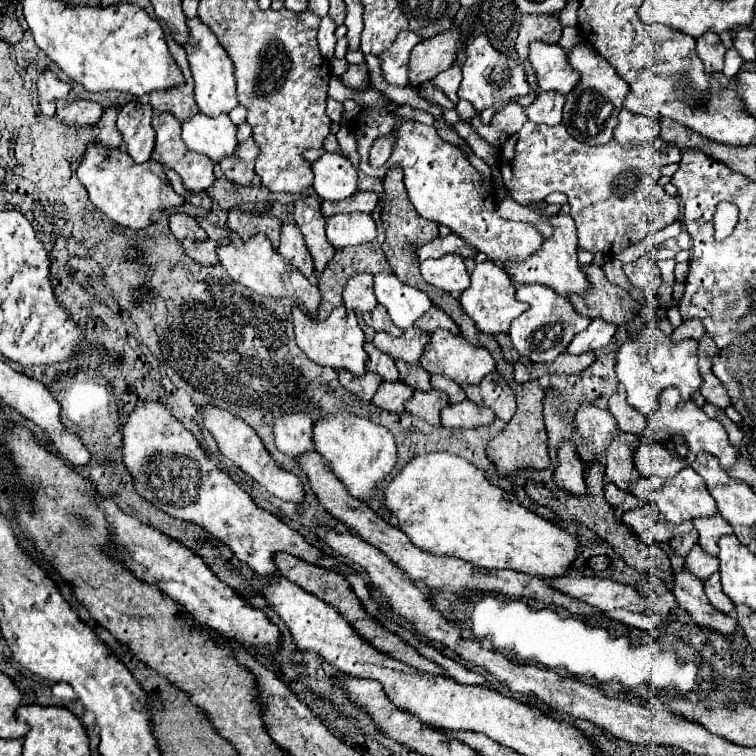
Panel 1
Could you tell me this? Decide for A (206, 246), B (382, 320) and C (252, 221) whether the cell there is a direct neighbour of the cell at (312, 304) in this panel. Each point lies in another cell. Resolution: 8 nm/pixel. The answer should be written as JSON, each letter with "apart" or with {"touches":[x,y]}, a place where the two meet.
{"A":{"touches":[217,254]},"B":"apart","C":{"touches":[266,236]}}

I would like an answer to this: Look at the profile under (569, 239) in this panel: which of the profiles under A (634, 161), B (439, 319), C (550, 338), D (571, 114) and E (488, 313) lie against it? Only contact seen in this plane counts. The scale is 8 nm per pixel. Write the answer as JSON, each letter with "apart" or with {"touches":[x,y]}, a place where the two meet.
{"A":{"touches":[576,230]},"B":"apart","C":{"touches":[547,285]},"D":"apart","E":{"touches":[510,277]}}

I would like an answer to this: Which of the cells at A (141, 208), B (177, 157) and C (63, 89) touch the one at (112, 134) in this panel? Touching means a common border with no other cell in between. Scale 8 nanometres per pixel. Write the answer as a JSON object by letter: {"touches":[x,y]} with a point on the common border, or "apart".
{"A":{"touches":[106,145]},"B":"apart","C":"apart"}

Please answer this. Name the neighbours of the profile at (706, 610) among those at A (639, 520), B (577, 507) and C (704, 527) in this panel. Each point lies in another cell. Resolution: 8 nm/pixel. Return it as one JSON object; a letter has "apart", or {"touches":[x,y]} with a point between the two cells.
{"A":"apart","B":{"touches":[672,578]},"C":"apart"}

